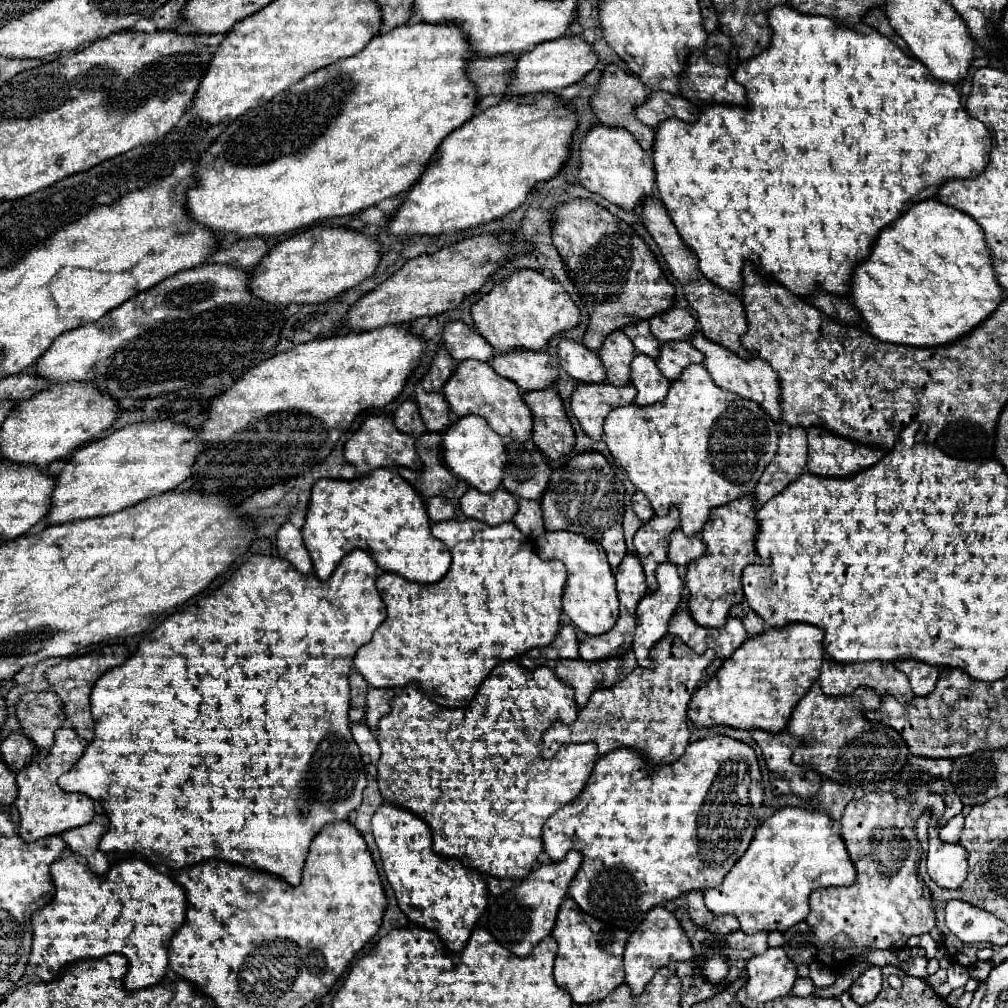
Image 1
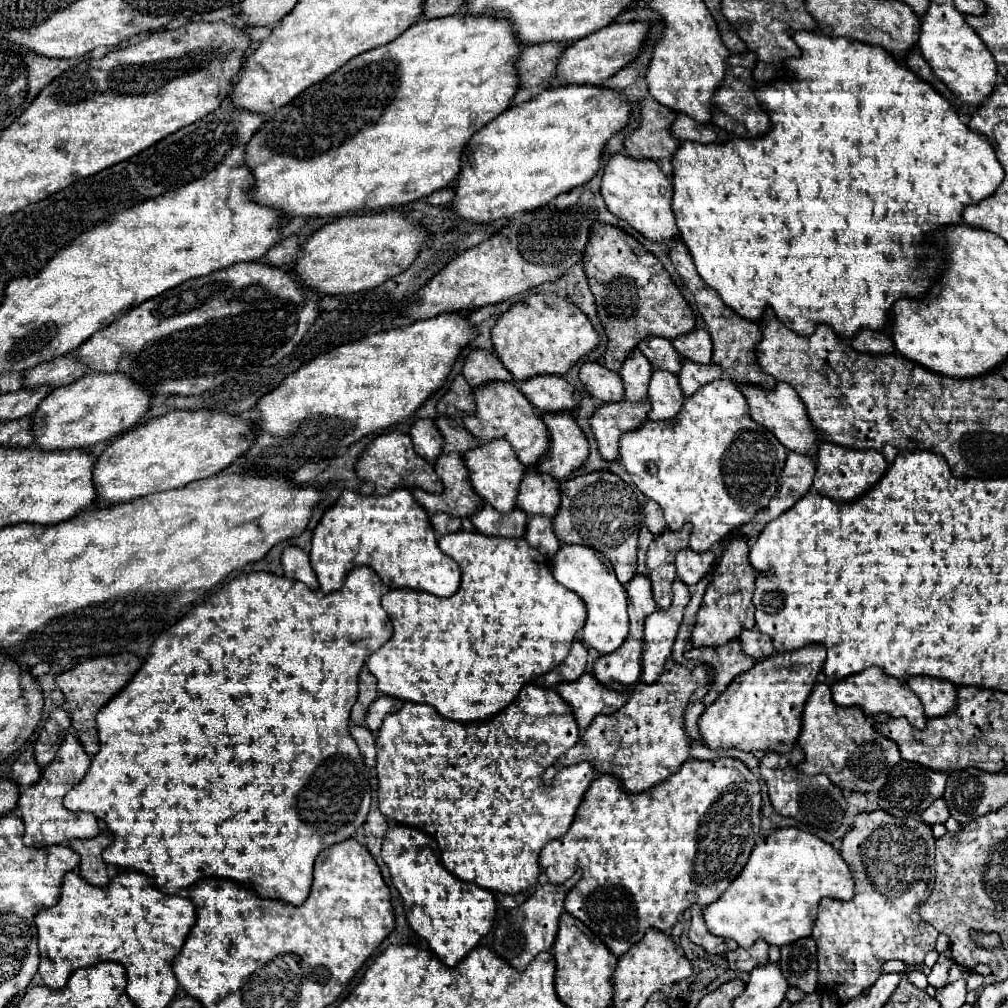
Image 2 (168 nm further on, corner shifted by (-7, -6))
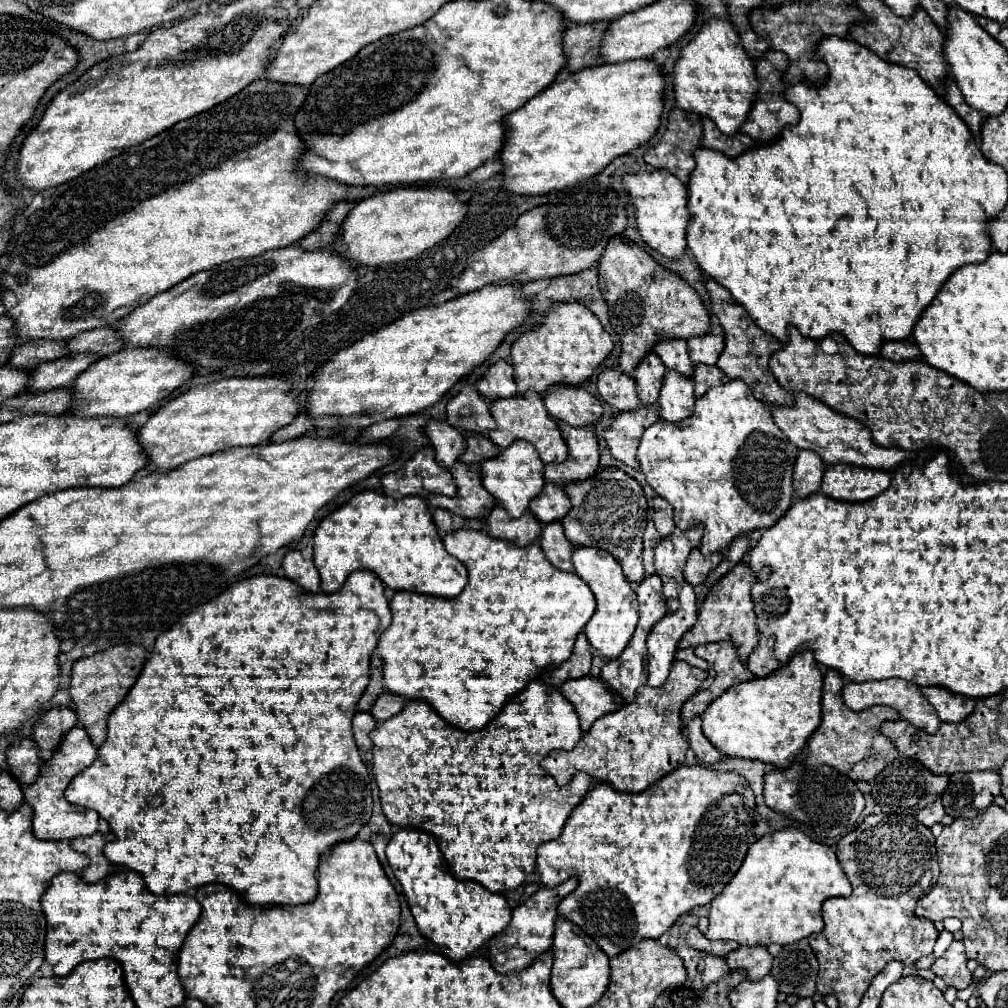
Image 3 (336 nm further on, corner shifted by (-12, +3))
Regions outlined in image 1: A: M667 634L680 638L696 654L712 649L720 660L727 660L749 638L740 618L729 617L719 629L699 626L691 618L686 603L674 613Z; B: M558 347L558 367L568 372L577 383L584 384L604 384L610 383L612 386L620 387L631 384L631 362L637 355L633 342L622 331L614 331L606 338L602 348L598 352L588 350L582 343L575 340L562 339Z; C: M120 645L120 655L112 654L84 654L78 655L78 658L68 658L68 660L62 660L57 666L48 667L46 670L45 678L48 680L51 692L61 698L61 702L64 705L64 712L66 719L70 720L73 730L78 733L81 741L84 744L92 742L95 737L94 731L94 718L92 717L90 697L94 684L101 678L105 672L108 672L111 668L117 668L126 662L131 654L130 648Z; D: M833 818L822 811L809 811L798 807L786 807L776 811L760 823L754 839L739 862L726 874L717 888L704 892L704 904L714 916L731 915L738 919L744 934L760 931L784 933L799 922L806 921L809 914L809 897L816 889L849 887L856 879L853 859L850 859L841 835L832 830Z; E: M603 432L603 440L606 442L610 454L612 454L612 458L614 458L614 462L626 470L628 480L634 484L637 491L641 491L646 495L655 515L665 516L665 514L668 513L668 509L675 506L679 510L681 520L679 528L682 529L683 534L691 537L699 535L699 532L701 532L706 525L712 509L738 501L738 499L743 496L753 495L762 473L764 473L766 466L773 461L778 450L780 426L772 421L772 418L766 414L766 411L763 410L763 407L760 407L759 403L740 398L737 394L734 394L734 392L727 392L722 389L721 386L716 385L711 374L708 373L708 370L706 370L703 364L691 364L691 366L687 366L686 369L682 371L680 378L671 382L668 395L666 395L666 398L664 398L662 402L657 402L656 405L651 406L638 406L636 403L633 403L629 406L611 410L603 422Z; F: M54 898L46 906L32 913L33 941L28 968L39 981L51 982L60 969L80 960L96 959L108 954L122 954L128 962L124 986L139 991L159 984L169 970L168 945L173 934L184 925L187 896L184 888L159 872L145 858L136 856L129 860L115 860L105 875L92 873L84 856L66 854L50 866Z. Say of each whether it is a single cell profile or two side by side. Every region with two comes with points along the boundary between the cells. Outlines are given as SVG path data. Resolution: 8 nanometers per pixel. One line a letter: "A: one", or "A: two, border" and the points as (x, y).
A: one
B: two, border (597, 352), (597, 356), (605, 369), (607, 382)
C: one
D: one
E: one
F: one

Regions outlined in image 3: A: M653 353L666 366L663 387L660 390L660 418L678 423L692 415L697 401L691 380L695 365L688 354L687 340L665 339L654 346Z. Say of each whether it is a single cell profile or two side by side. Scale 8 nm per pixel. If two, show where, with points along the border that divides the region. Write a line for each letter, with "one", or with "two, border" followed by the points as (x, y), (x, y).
A: two, border (667, 370), (675, 370), (679, 374), (690, 378)

